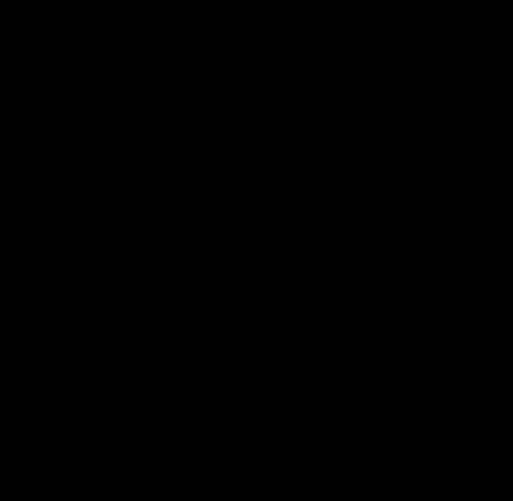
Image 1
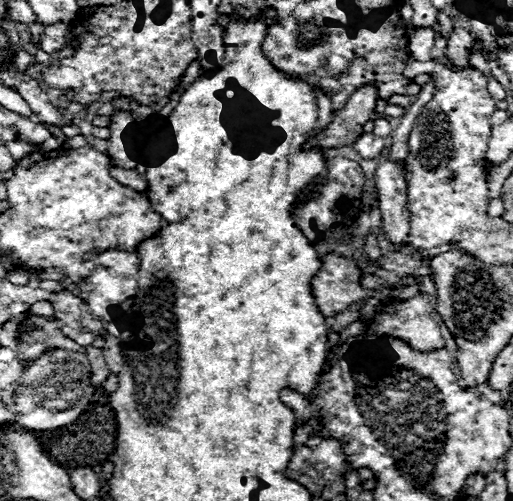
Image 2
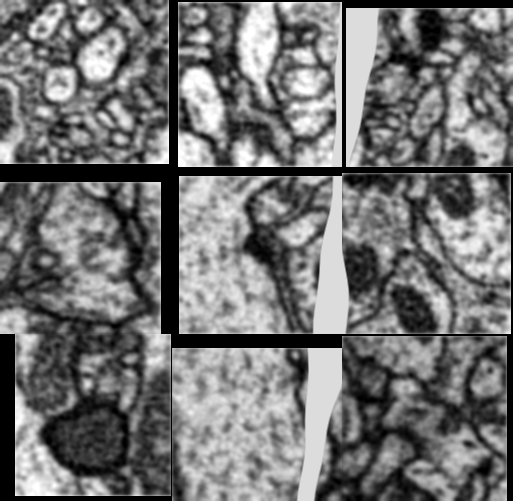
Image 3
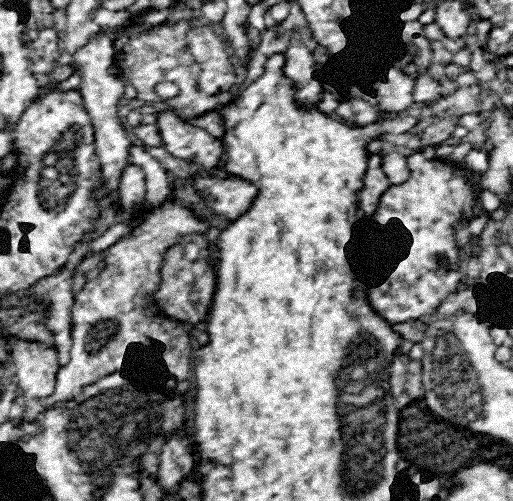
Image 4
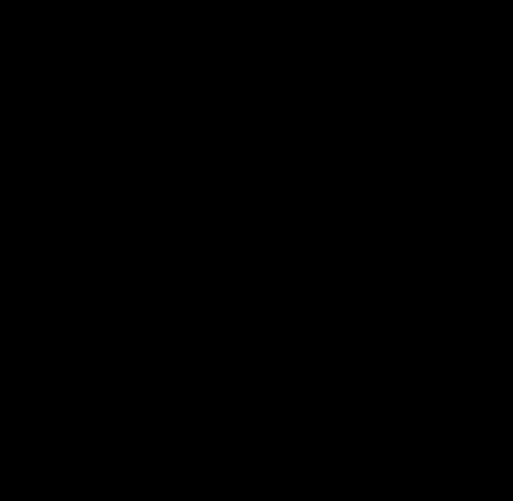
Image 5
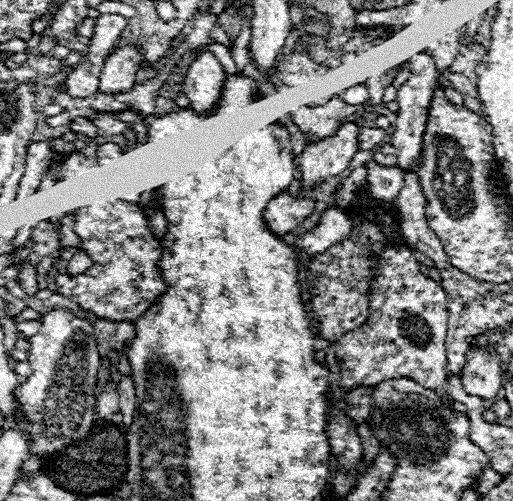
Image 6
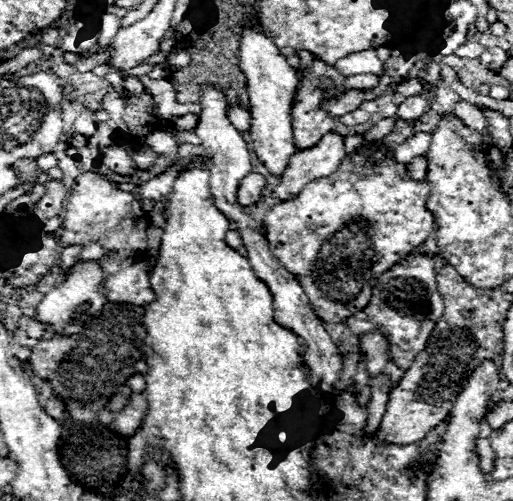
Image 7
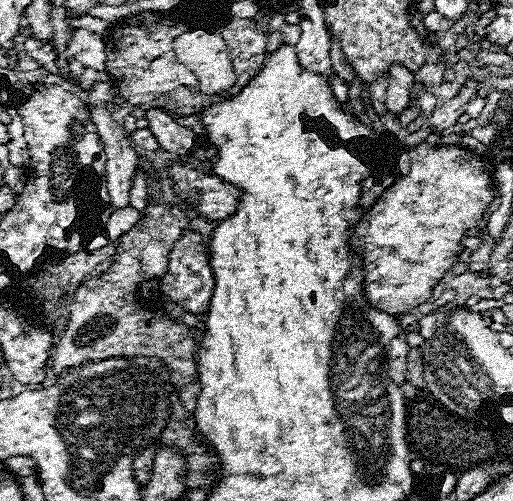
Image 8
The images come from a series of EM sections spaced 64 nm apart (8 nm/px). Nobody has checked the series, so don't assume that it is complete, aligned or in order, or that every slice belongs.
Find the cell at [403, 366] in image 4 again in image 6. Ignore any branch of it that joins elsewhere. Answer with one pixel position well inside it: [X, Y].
[126, 390]

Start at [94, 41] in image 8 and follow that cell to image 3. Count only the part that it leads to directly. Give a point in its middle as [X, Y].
[430, 107]

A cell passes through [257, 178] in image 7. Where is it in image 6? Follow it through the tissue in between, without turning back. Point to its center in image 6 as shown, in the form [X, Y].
[282, 214]

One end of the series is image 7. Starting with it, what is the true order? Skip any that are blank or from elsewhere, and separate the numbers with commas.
7, 3, 6, 4, 8, 2

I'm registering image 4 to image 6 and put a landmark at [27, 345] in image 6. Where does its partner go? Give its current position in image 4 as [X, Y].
[494, 335]

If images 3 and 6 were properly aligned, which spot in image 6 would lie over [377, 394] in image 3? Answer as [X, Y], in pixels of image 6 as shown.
[373, 400]

